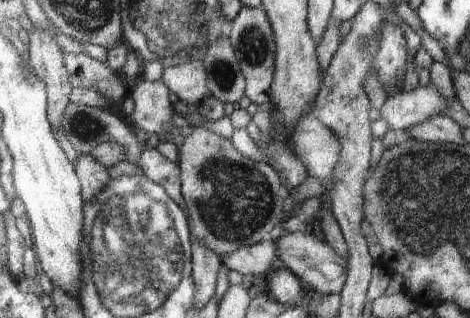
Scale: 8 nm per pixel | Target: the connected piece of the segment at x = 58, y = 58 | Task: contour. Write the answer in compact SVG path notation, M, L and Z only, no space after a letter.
M47 31L29 33L29 69L46 83L49 93L49 121L62 128L74 86L64 63L64 54Z

